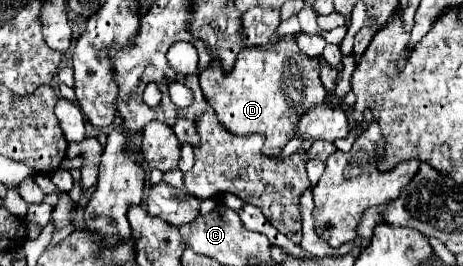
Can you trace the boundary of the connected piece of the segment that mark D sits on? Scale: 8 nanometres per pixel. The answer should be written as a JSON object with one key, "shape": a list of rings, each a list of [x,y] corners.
{"shape":[[[289,35],[289,37],[281,37],[275,45],[269,45],[269,49],[245,47],[237,55],[237,63],[235,63],[233,71],[229,71],[229,73],[223,71],[219,59],[213,59],[211,65],[199,73],[199,83],[201,83],[207,103],[215,109],[219,121],[229,131],[233,131],[235,135],[263,133],[265,135],[265,145],[263,145],[265,155],[279,155],[283,151],[285,143],[297,133],[297,123],[299,123],[301,115],[305,111],[309,111],[309,107],[321,105],[325,101],[327,91],[319,79],[319,73],[321,73],[321,57],[305,55],[297,47],[295,35]]]}

